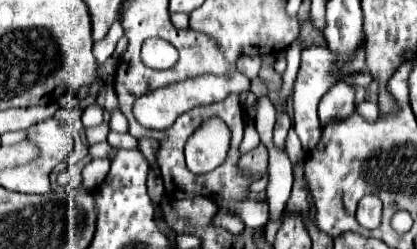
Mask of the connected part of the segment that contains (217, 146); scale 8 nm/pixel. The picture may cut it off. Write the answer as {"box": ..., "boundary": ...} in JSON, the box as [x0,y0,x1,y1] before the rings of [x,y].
{"box":[185,119,231,173],"boundary":[[[207,119],[185,145],[187,167],[193,173],[209,173],[219,167],[229,151],[231,133],[221,119]]]}

